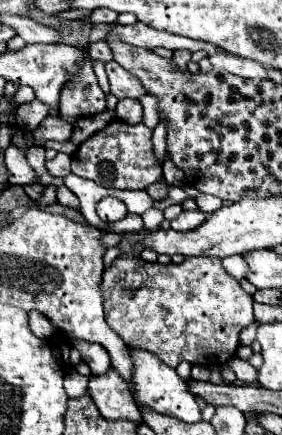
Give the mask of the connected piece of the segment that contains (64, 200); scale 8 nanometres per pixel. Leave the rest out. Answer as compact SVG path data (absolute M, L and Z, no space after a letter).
M66 186L57 188L57 202L76 210L80 209L78 198Z

